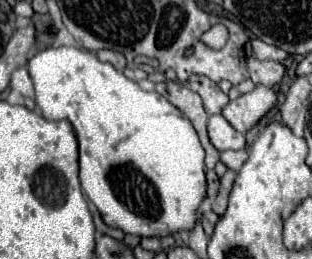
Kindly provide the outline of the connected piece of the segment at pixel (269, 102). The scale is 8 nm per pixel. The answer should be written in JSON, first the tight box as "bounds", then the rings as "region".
{"bounds":[221,84,277,134],"region":[[[257,84],[251,92],[241,94],[237,100],[231,100],[221,114],[227,122],[241,134],[257,124],[257,120],[277,104],[277,96],[271,88]]]}

